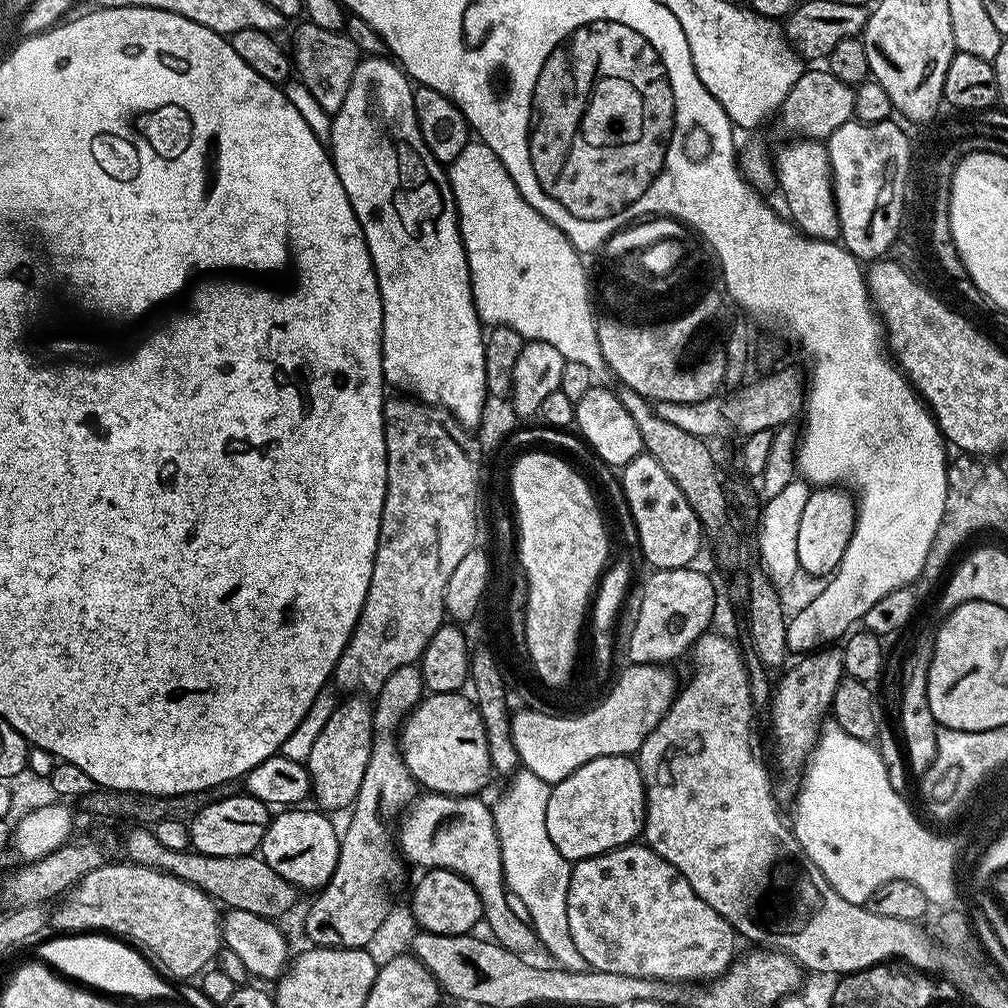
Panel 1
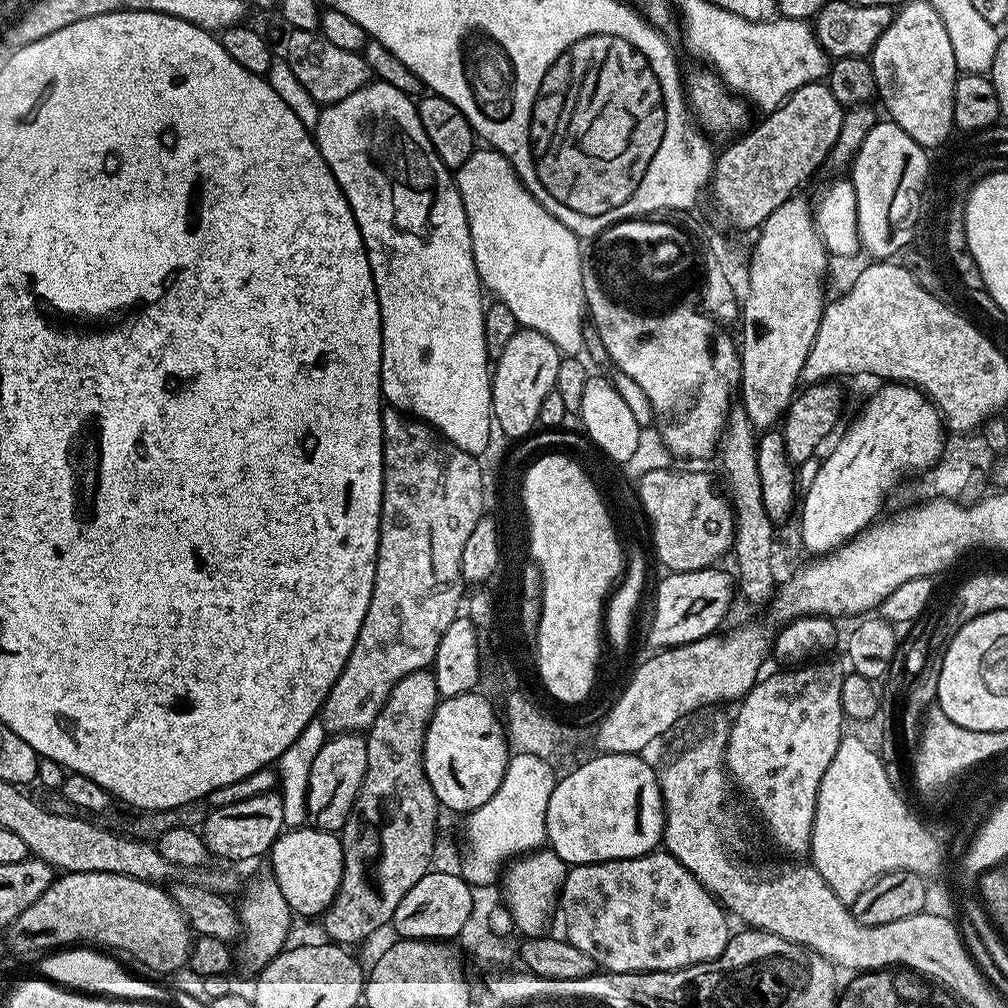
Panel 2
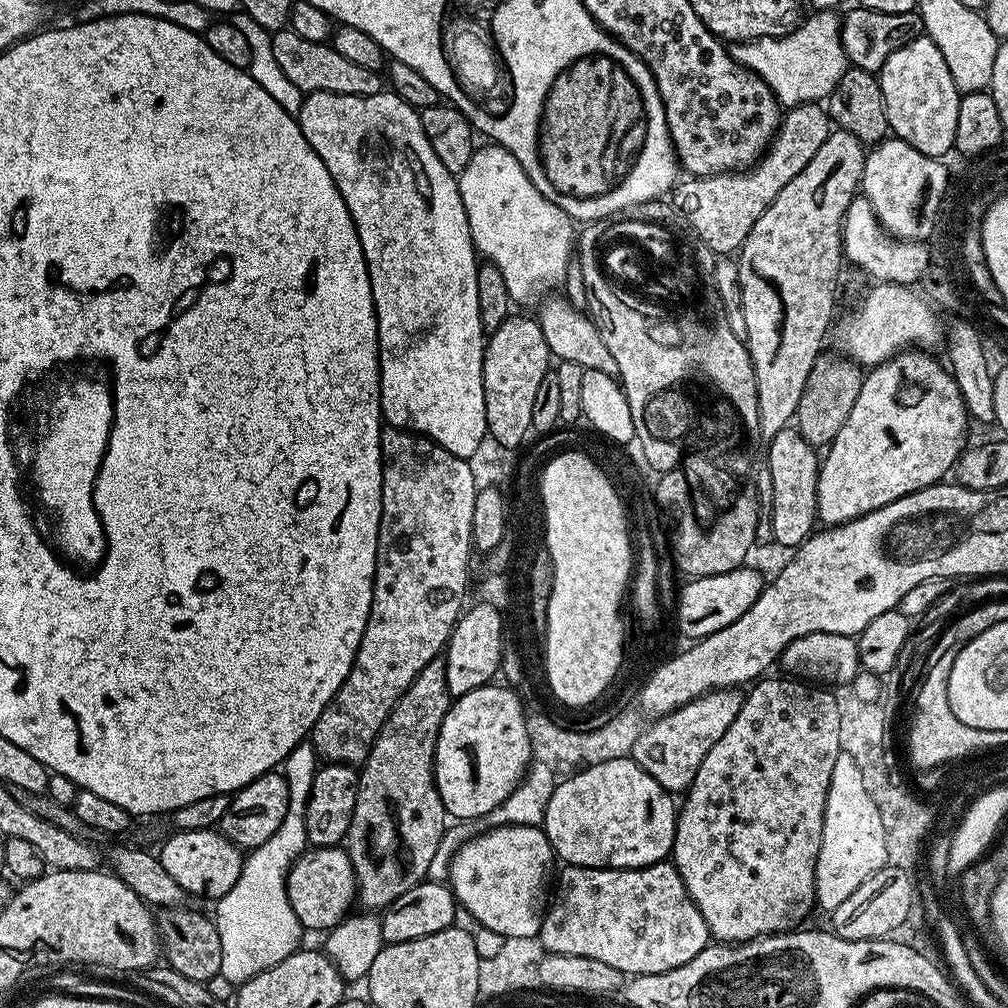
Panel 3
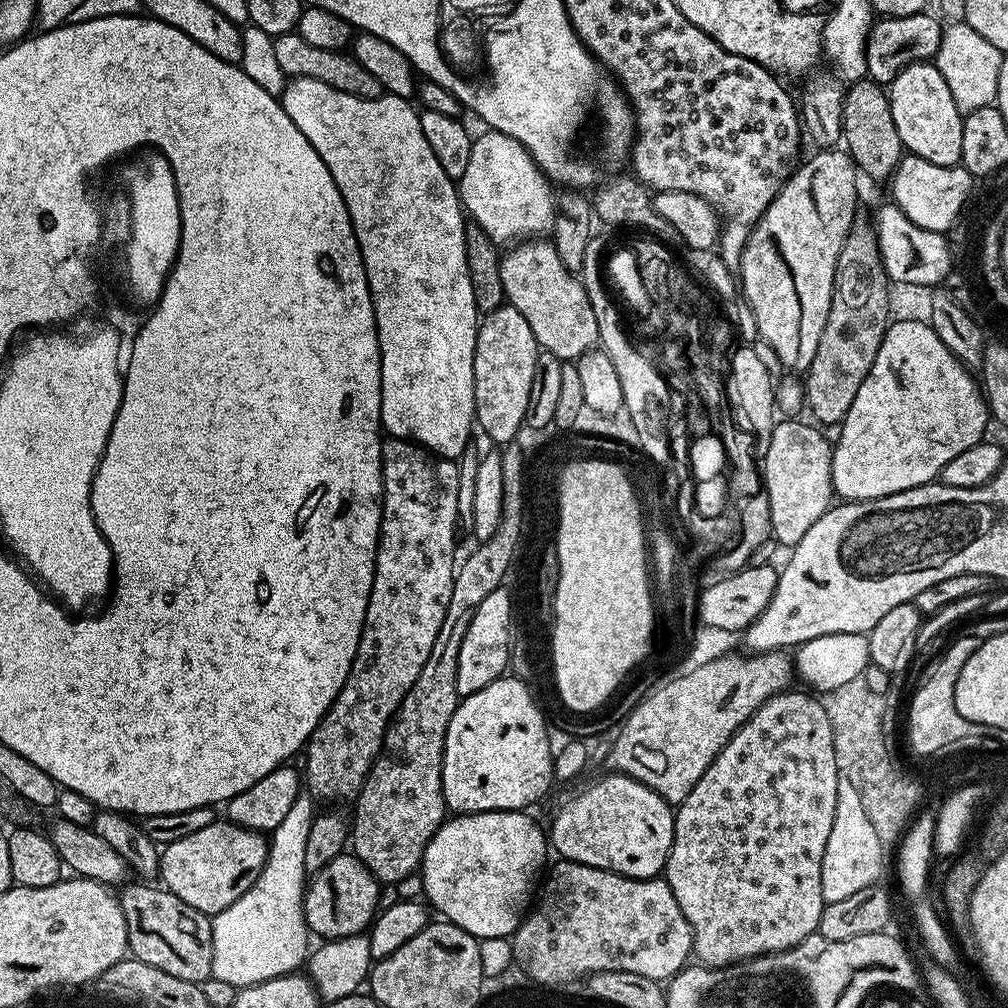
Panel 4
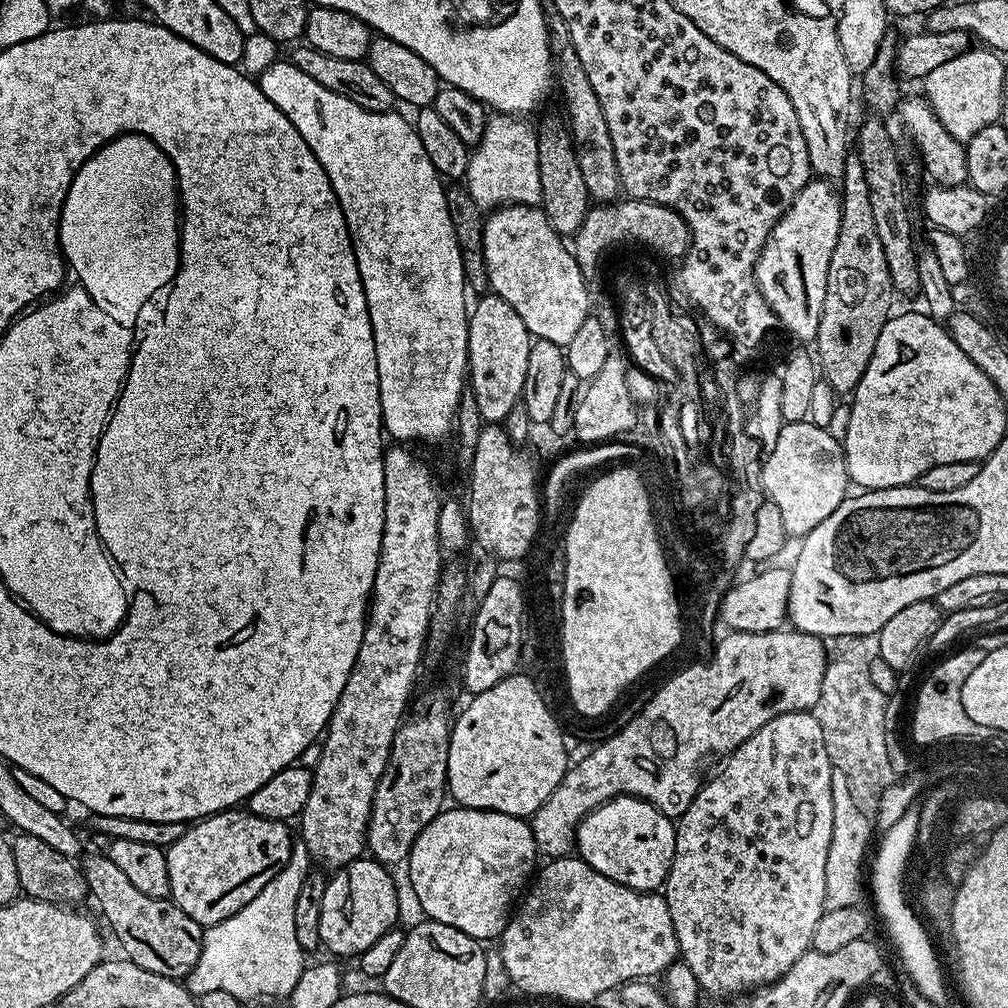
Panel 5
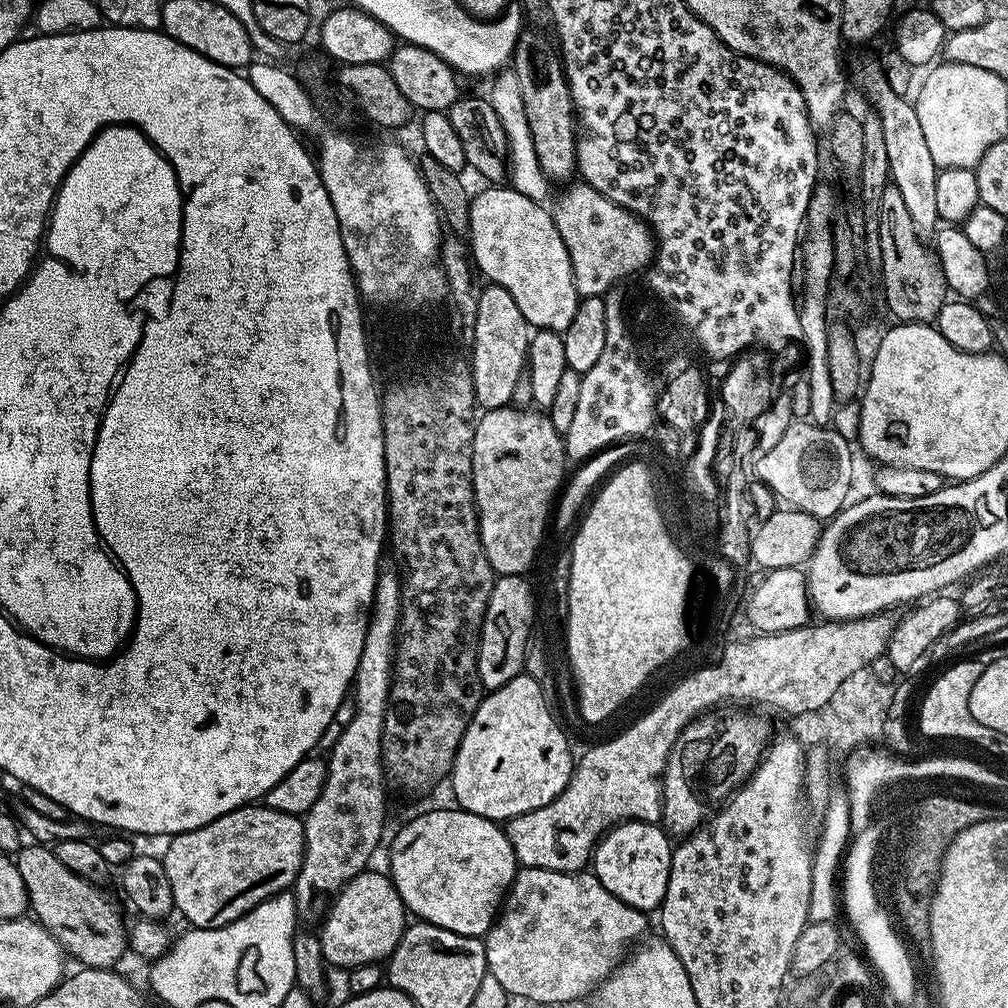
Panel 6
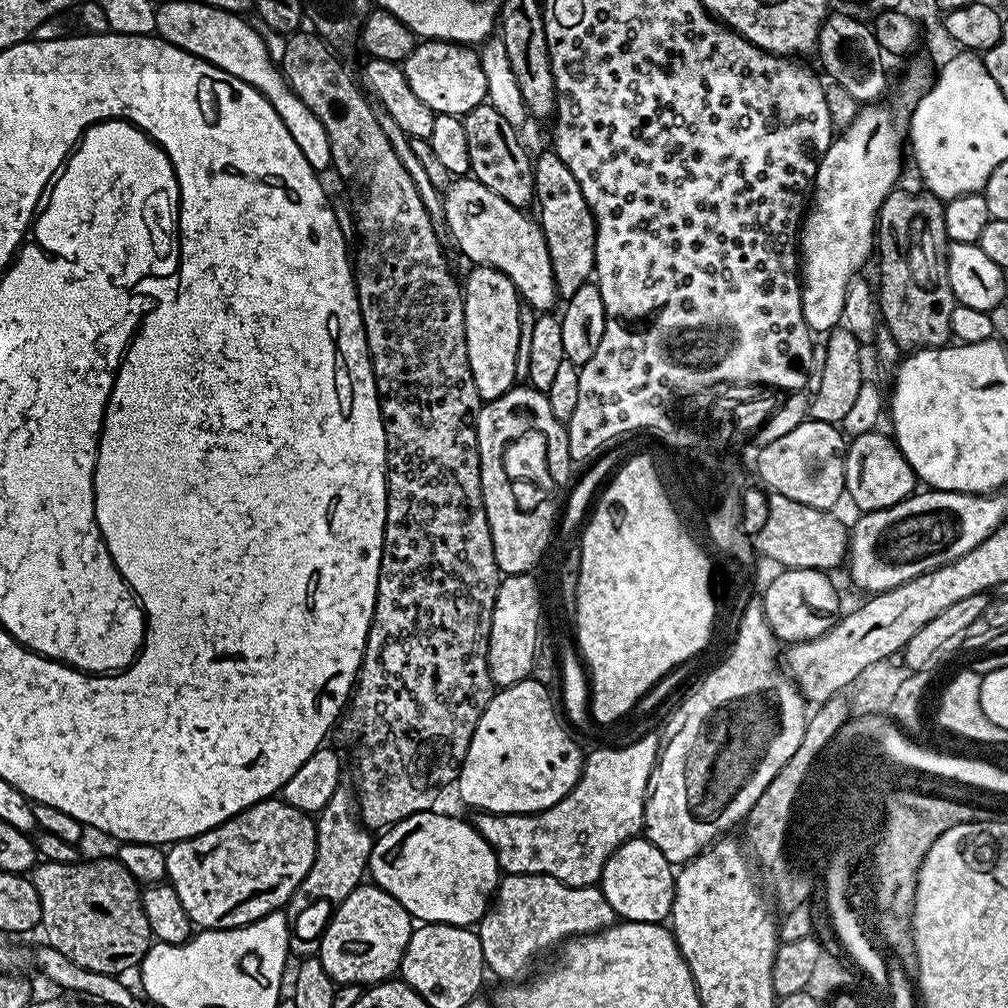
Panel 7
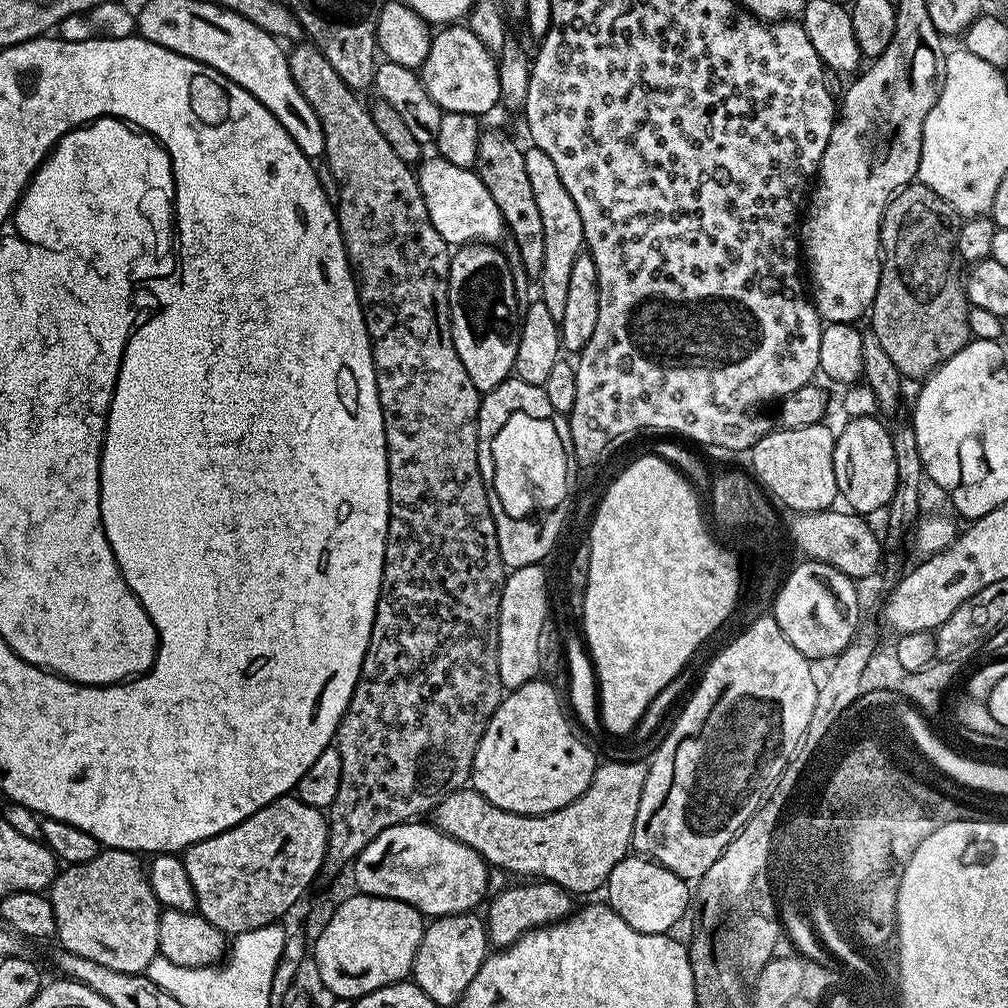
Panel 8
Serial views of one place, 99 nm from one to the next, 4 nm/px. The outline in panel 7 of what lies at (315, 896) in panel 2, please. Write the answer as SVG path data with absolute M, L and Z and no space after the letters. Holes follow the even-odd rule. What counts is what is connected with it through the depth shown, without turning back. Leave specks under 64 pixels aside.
M364 882L359 888L355 888L342 903L335 905L330 919L323 925L324 937L320 940L318 955L322 966L326 966L326 974L330 974L330 978L336 981L337 985L371 986L389 979L399 969L400 959L410 942L413 927L412 916L397 900L390 898L386 890L376 887L371 882Z

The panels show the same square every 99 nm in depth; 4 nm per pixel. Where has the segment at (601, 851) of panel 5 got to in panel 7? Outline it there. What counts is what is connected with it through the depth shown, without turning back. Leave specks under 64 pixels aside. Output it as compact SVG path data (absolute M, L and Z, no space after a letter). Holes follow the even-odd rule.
M637 838L627 840L618 846L618 850L614 850L614 854L608 856L598 887L621 921L659 924L672 915L676 872L674 865L668 861L666 854L662 854L662 850L658 850L658 846L646 838Z

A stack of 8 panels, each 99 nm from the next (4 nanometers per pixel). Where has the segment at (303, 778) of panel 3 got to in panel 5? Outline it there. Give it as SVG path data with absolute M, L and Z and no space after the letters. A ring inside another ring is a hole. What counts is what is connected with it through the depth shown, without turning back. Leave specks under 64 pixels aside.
M302 842L293 843L292 853L286 862L286 866L238 914L230 914L217 924L210 924L204 928L204 942L201 954L189 976L186 978L186 986L197 997L213 990L223 990L238 997L241 1002L248 1002L254 998L264 996L289 997L298 978L306 967L306 953L297 941L294 934L294 906L298 901L298 892L302 884L307 882L310 871L310 857L306 846Z

